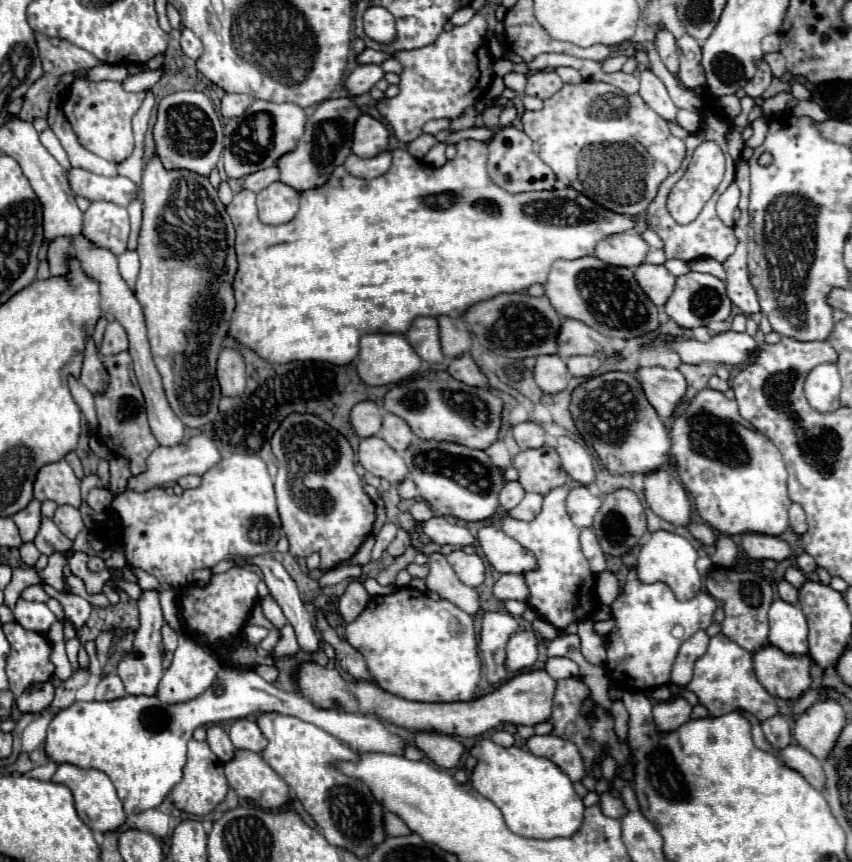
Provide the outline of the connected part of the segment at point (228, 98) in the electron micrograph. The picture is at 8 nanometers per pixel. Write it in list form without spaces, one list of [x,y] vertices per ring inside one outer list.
[[[224,93],[222,105],[220,105],[220,113],[222,113],[224,117],[228,117],[228,119],[240,117],[252,101],[254,101],[254,99],[252,99],[250,95],[242,95],[242,93]]]

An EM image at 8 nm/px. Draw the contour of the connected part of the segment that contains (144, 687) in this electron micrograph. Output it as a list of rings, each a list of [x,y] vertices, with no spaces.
[[[144,591],[144,595],[138,601],[140,607],[140,629],[136,633],[136,641],[134,647],[128,655],[122,657],[122,661],[118,663],[118,675],[124,681],[126,693],[128,695],[156,695],[158,683],[162,679],[162,659],[160,659],[160,651],[162,651],[162,639],[160,639],[160,629],[164,625],[164,617],[162,617],[162,609],[158,603],[158,593],[156,591]]]

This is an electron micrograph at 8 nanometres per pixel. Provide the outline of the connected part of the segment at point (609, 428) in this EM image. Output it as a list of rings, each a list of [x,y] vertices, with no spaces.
[[[612,371],[584,381],[572,393],[570,411],[576,429],[592,445],[612,475],[654,473],[670,463],[670,431],[660,421],[656,409],[648,403],[636,375]]]

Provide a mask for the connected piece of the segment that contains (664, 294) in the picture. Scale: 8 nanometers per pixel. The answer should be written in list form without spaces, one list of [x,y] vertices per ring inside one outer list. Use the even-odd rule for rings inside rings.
[[[640,265],[634,271],[636,281],[640,283],[640,287],[644,289],[644,293],[658,305],[662,307],[668,297],[672,295],[674,287],[676,287],[676,277],[664,267],[664,265]]]

